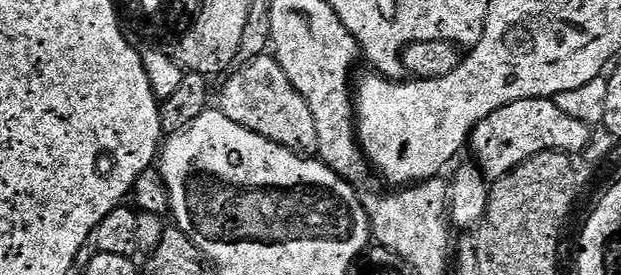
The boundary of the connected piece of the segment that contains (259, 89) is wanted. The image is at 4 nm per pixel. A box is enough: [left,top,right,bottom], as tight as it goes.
[220,55,317,155]

